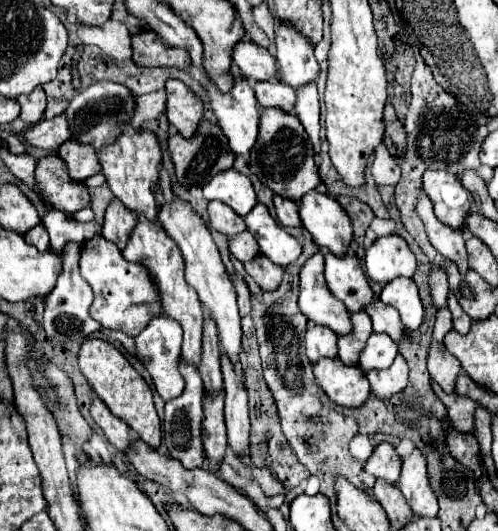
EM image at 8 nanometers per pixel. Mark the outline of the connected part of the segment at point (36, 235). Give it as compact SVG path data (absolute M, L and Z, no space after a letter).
M39 223L39 225L35 225L35 227L31 227L25 235L23 235L23 239L27 241L27 243L31 243L31 245L35 245L37 249L47 249L49 247L49 235L47 235L47 231L45 231L45 227Z

